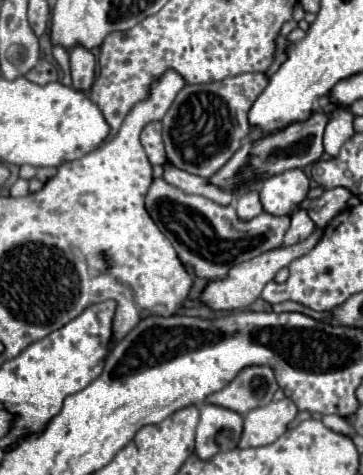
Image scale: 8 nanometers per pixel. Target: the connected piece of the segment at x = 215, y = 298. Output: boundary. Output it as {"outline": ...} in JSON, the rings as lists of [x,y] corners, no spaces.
{"outline":[[[316,228],[312,236],[308,236],[306,240],[302,240],[302,242],[298,242],[298,244],[294,244],[294,246],[280,246],[280,248],[276,248],[276,250],[264,252],[264,254],[260,254],[260,256],[248,260],[248,262],[242,262],[242,264],[230,268],[230,272],[228,272],[226,278],[218,278],[218,280],[208,282],[208,286],[206,286],[204,292],[200,294],[200,302],[206,304],[206,306],[208,306],[210,310],[214,310],[214,312],[228,312],[228,310],[248,308],[248,306],[262,294],[262,288],[264,288],[270,280],[274,280],[276,272],[278,272],[280,268],[288,266],[292,260],[296,260],[296,258],[308,254],[308,252],[316,246],[316,242],[320,240],[320,236],[322,236],[322,230]]]}

